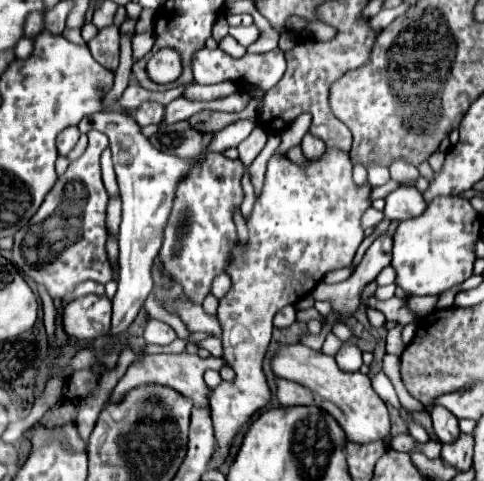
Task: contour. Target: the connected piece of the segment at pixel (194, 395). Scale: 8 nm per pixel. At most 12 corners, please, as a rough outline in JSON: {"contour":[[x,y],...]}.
{"contour":[[190,353],[146,355],[110,393],[120,403],[134,387],[158,383],[210,409],[206,369],[228,361]]}

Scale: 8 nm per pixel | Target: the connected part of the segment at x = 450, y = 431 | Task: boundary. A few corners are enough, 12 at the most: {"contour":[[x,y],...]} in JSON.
{"contour":[[432,407],[430,417],[440,443],[460,437],[458,419]]}

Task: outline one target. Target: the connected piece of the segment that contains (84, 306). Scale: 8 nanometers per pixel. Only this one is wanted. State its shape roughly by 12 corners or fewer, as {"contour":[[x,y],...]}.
{"contour":[[84,295],[64,307],[64,331],[78,339],[108,333],[112,301]]}

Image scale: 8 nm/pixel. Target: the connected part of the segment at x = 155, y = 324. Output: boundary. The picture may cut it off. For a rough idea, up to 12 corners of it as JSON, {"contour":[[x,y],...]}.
{"contour":[[148,319],[144,341],[170,345],[176,333],[170,325]]}

